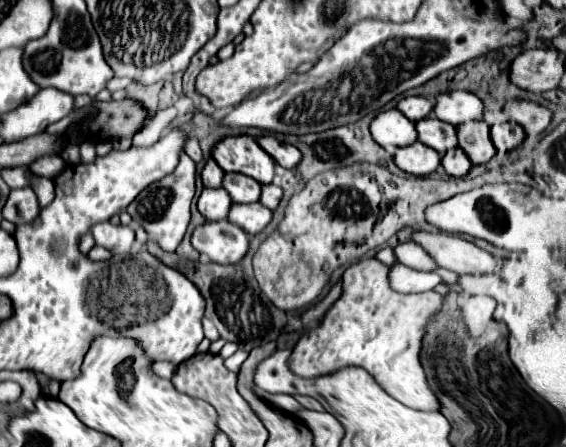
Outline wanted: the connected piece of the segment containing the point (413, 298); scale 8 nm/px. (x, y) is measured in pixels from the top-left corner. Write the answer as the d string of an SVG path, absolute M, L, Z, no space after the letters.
M361 259L355 265L345 269L345 289L343 295L337 299L337 303L325 313L323 321L315 329L307 329L299 341L295 343L291 355L289 355L289 371L293 371L299 377L319 377L325 373L333 373L341 367L355 365L363 367L377 385L387 391L393 399L401 401L407 407L423 409L423 411L439 411L439 401L433 395L433 391L427 385L423 367L419 363L419 349L421 339L425 335L427 321L441 309L443 295L435 291L425 293L397 293L387 283L387 271L389 267L379 263L377 259Z

